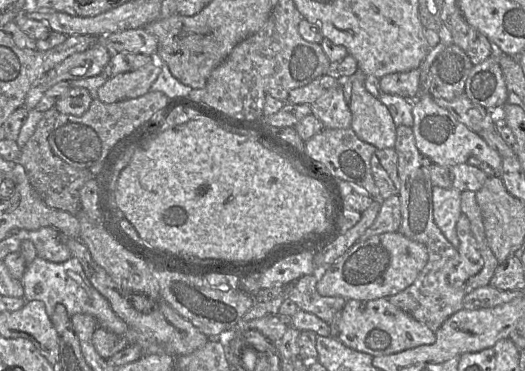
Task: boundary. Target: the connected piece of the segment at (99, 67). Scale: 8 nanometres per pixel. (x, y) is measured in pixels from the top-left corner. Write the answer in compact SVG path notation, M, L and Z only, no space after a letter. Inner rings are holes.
M98 42L83 52L69 56L34 82L26 95L24 107L27 110L35 109L45 92L58 82L101 74L111 56L108 49Z

